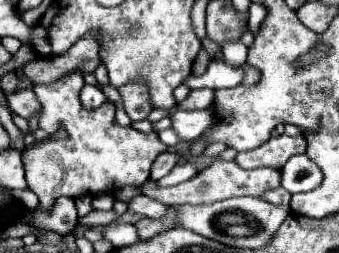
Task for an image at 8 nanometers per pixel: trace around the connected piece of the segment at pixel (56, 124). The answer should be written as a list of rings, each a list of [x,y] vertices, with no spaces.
[[[69,71],[55,83],[35,85],[33,91],[43,105],[39,115],[39,127],[51,133],[51,139],[41,141],[33,149],[23,153],[25,179],[29,189],[39,197],[39,209],[51,211],[55,199],[61,195],[97,195],[115,193],[125,185],[143,185],[149,181],[149,169],[159,153],[167,149],[155,133],[141,133],[131,127],[115,123],[115,105],[105,101],[95,111],[85,111],[79,103],[79,91],[83,87],[83,75]]]

